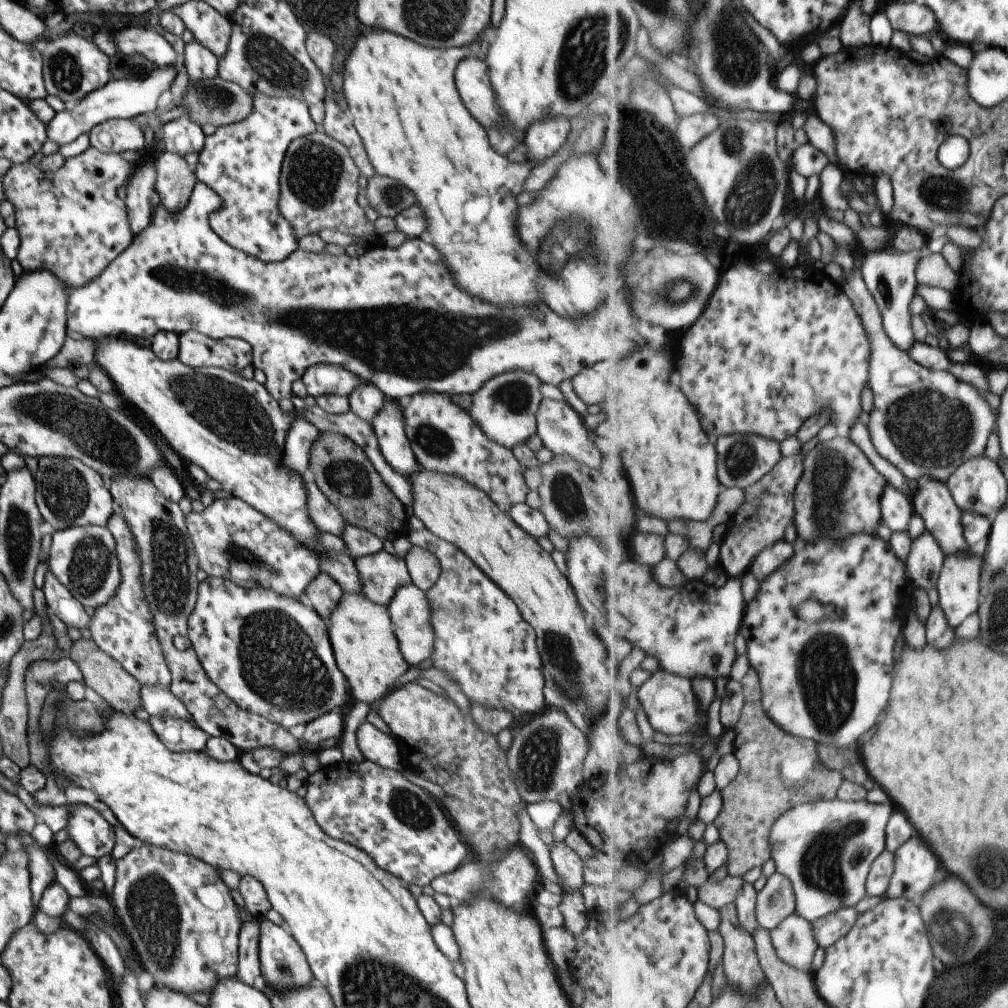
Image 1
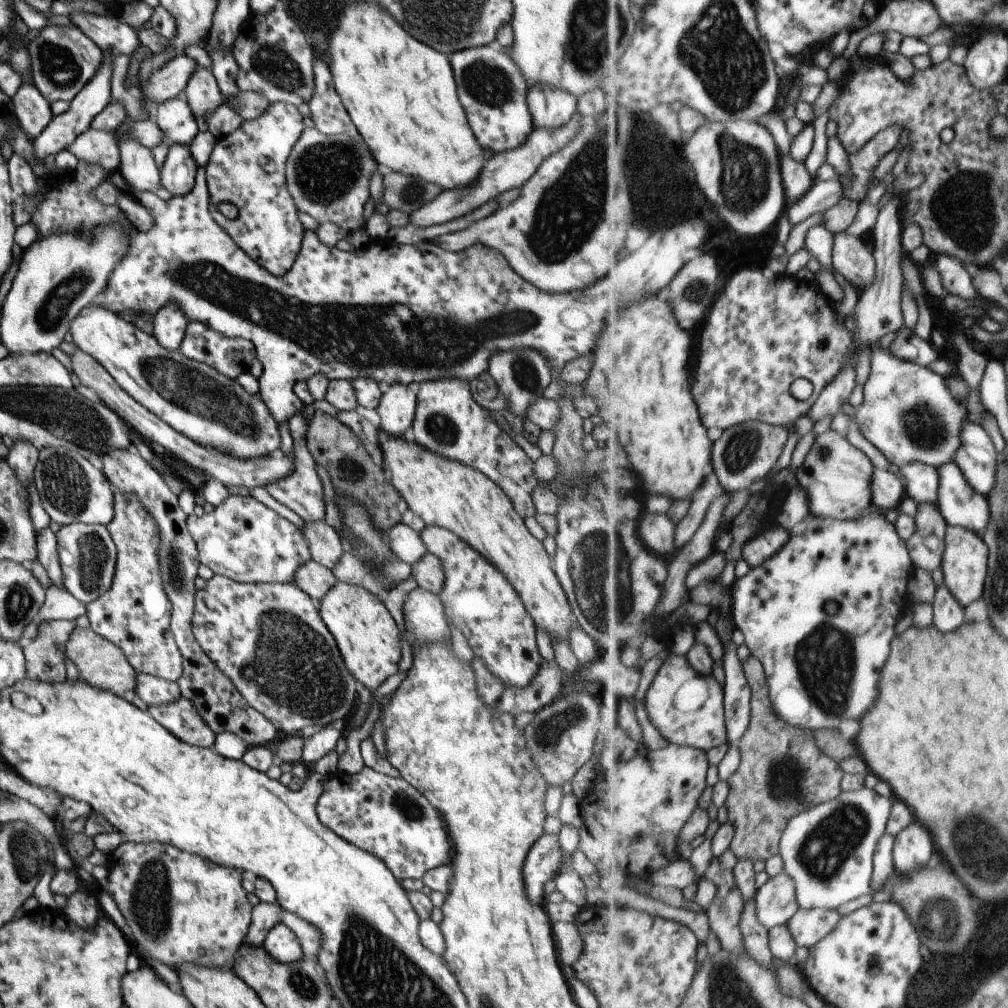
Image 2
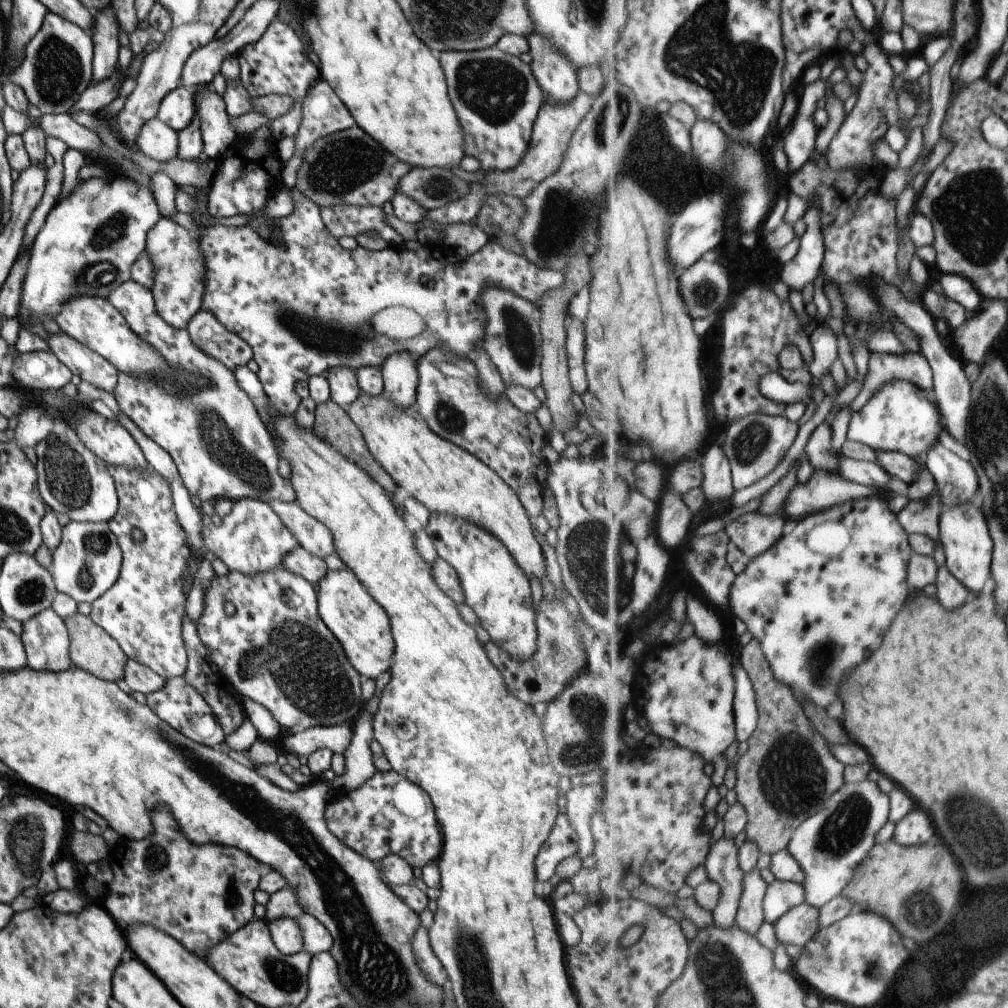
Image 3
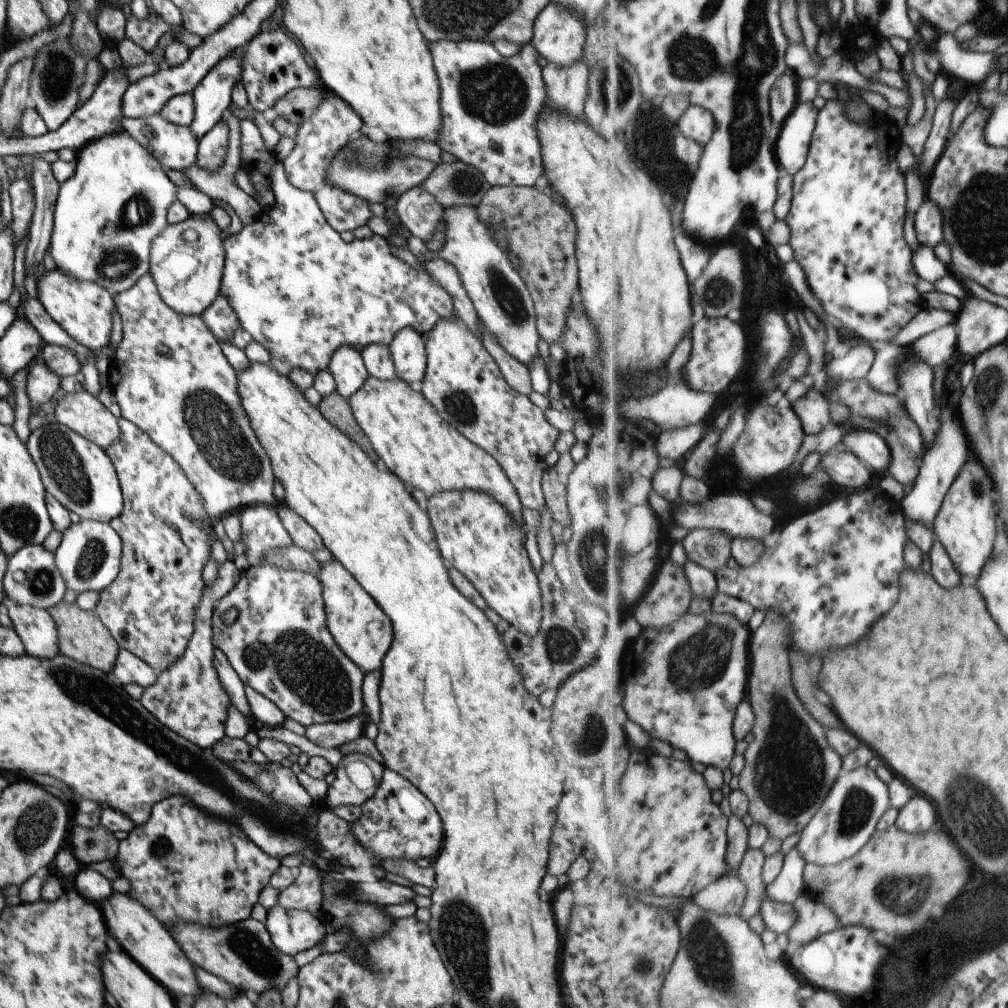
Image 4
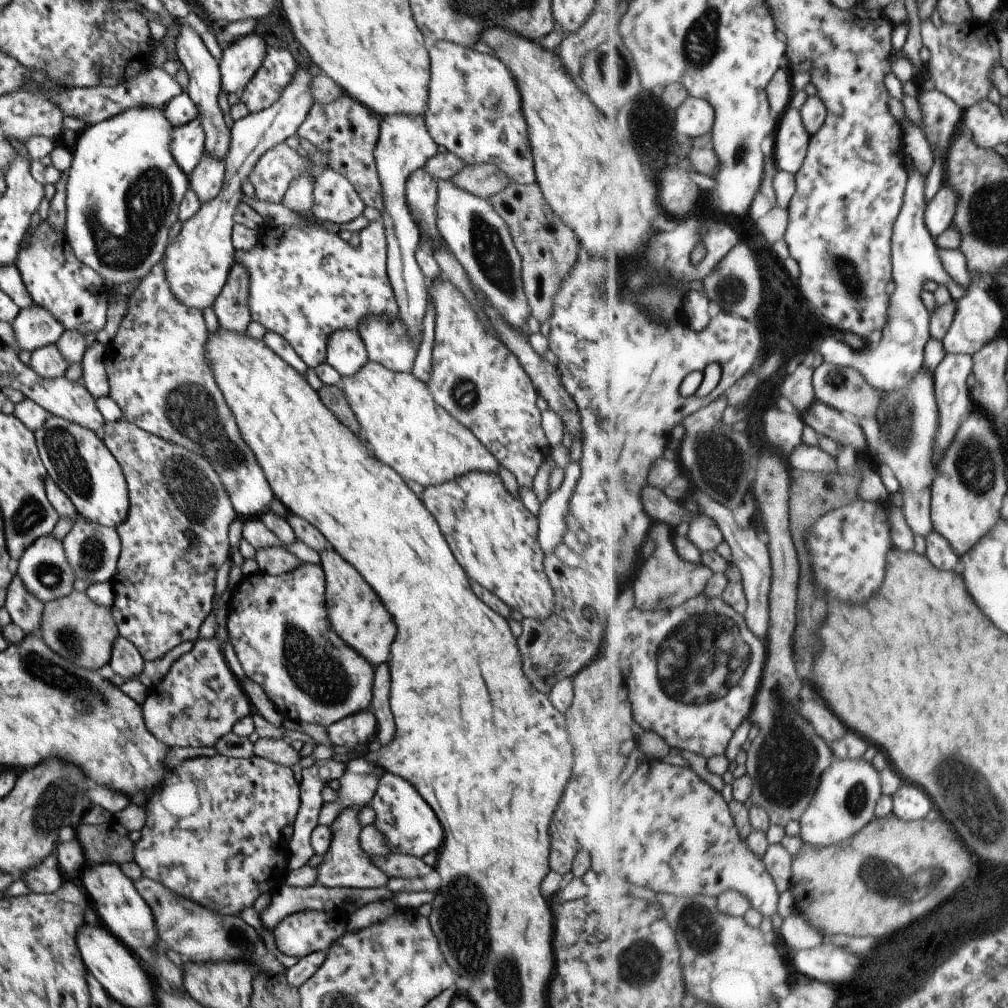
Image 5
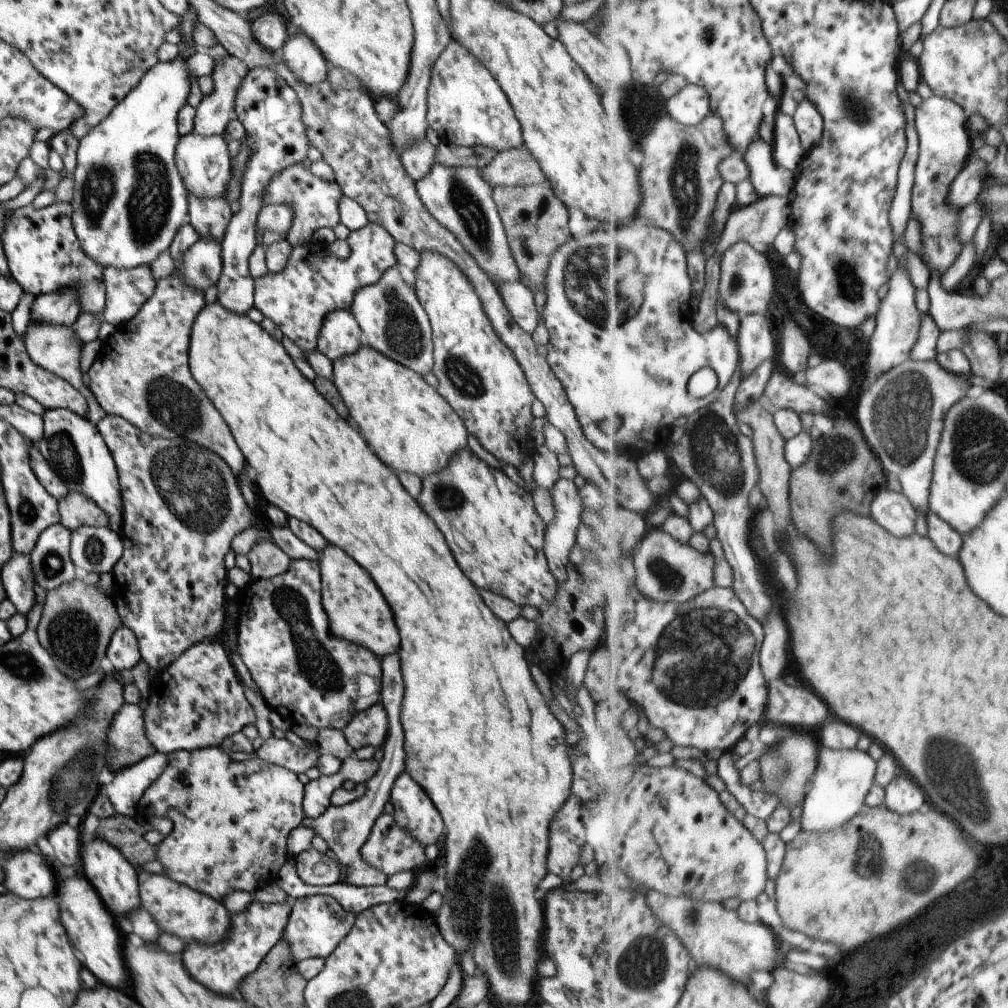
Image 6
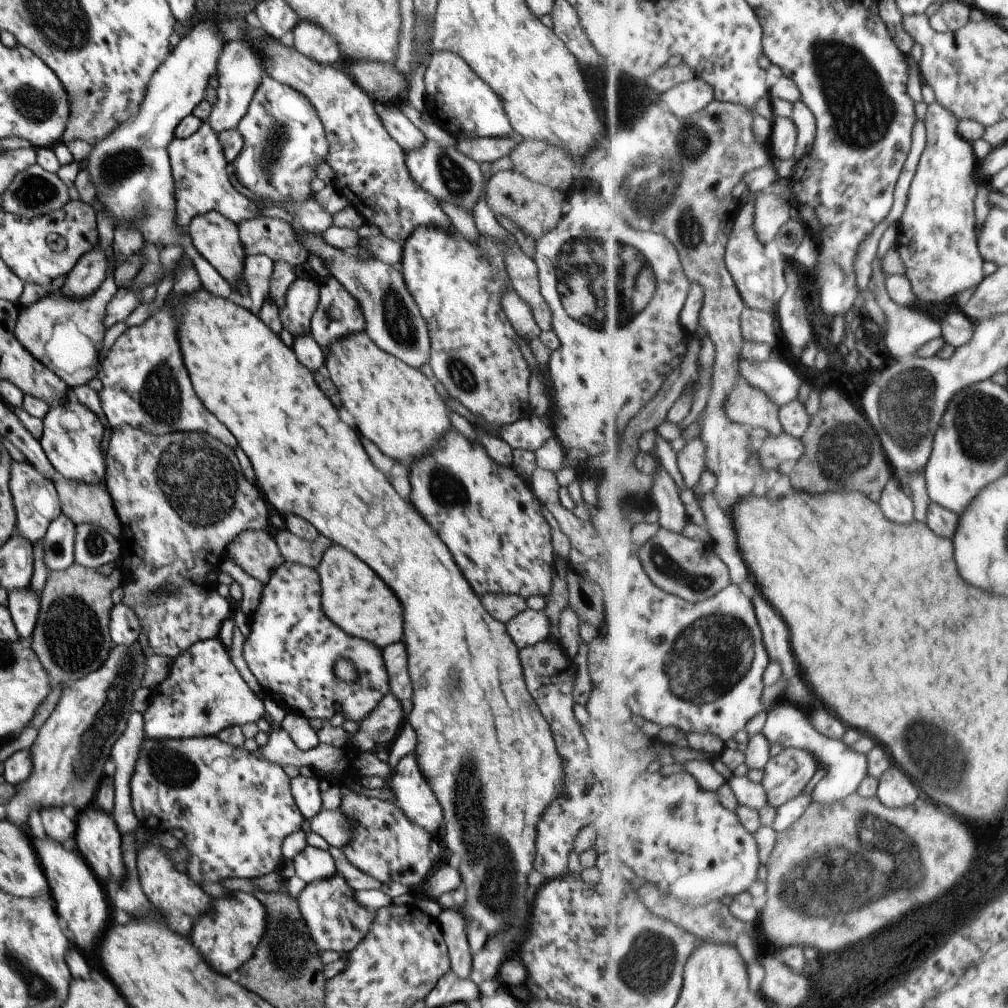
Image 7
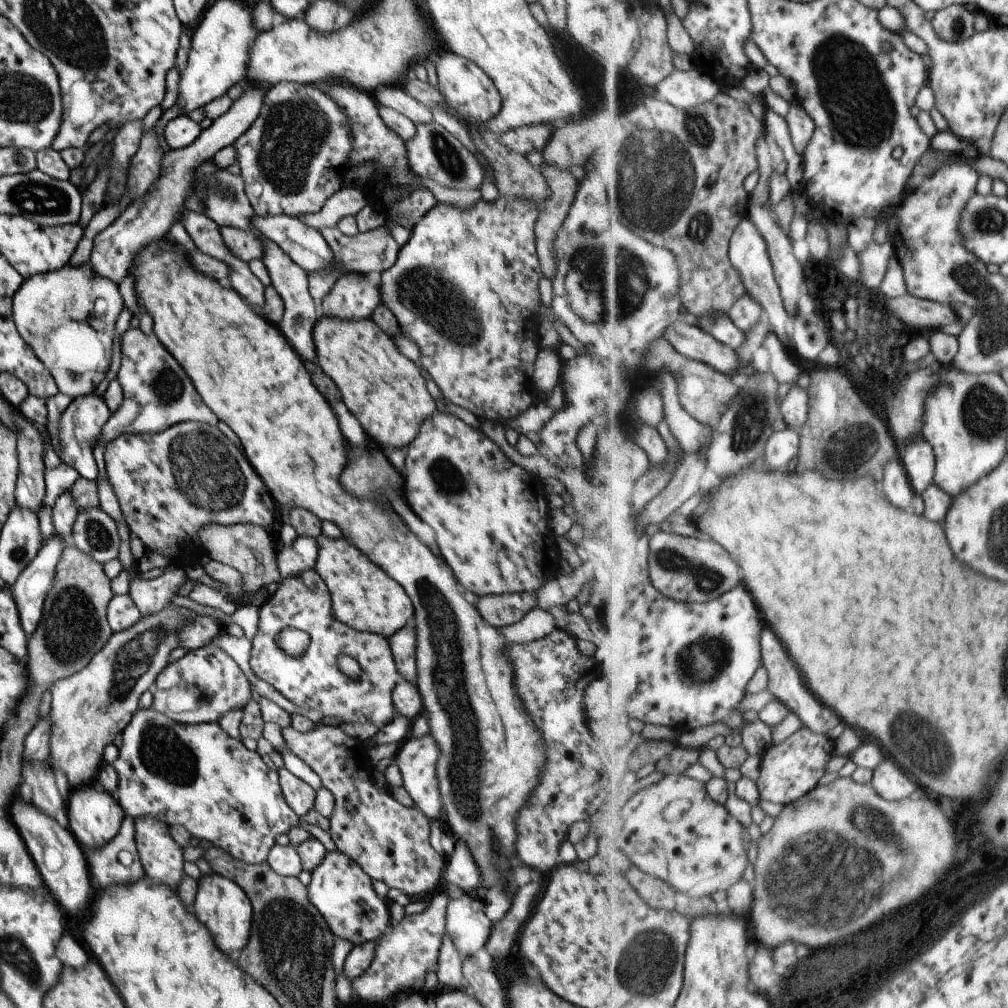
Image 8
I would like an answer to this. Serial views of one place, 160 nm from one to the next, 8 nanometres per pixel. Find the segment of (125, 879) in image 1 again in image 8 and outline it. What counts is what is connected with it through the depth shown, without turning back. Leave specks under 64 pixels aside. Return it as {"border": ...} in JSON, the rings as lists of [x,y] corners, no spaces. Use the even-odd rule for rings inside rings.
{"border":[[[151,707],[138,708],[118,738],[120,739],[120,743],[118,743],[119,752],[115,761],[112,763],[112,767],[116,772],[115,799],[119,803],[122,812],[129,818],[153,816],[169,826],[184,826],[190,836],[211,841],[213,846],[228,852],[236,860],[243,861],[244,864],[249,865],[259,864],[265,861],[269,849],[274,845],[274,836],[286,834],[287,830],[297,825],[299,817],[291,810],[290,806],[287,806],[278,785],[278,774],[276,771],[267,768],[256,751],[247,750],[241,743],[240,738],[231,738],[228,734],[225,734],[217,722],[182,725],[178,722],[171,721],[170,718],[158,713]]]}

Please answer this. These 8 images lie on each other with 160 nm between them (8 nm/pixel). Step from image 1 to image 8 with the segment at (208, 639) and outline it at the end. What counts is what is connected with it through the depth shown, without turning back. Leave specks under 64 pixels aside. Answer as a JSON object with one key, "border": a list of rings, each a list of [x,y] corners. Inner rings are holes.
{"border":[[[304,570],[301,574],[281,579],[278,588],[271,593],[258,612],[258,629],[250,640],[248,665],[252,673],[271,684],[285,700],[302,711],[317,710],[322,716],[338,716],[342,722],[370,722],[381,729],[394,717],[391,691],[399,680],[395,661],[388,645],[388,639],[375,633],[358,632],[339,622],[330,609],[330,596],[323,579],[313,570]],[[294,628],[308,634],[309,644],[302,657],[293,659],[275,646],[275,635],[281,629]],[[341,655],[350,656],[360,668],[356,679],[347,678],[337,666]]]}

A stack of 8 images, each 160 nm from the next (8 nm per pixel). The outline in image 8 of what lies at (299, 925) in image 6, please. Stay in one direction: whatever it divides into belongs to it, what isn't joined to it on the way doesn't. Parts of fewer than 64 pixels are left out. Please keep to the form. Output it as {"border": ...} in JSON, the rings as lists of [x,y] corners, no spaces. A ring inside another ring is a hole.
{"border":[[[337,849],[325,851],[306,885],[309,902],[325,919],[333,935],[353,945],[377,940],[391,924],[389,905],[371,887],[371,879],[346,854]]]}

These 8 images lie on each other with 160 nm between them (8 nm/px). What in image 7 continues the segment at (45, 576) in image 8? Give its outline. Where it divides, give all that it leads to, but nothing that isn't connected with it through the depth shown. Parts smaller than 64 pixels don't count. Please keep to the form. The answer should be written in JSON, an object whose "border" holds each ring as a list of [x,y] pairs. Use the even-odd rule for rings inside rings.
{"border":[[[31,587],[15,589],[6,594],[9,611],[18,638],[29,638],[34,629],[40,598]]]}

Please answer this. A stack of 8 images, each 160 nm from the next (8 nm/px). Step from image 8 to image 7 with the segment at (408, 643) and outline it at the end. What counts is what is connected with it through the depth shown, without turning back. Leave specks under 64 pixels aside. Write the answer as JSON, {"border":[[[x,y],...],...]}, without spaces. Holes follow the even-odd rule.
{"border":[[[401,642],[391,643],[382,648],[383,664],[388,676],[388,689],[401,703],[404,718],[407,718],[411,710],[411,684],[407,676],[405,666],[405,648]]]}

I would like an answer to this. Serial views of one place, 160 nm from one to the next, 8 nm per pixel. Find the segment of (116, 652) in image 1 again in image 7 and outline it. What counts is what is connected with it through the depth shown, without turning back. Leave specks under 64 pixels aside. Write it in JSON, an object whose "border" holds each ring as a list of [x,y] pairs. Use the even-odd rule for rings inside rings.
{"border":[[[120,426],[110,430],[108,447],[104,455],[106,462],[106,473],[104,474],[104,486],[111,497],[118,521],[120,522],[120,566],[121,574],[124,576],[123,597],[121,604],[128,606],[138,618],[140,628],[147,634],[148,645],[153,648],[155,654],[175,658],[184,650],[187,650],[194,642],[205,639],[218,638],[221,622],[229,617],[229,604],[216,592],[216,583],[209,581],[209,572],[218,570],[220,563],[225,558],[225,548],[232,538],[239,533],[250,530],[258,531],[269,528],[270,507],[262,494],[259,494],[258,487],[247,482],[239,470],[235,454],[223,446],[215,437],[199,431],[173,432],[166,435],[152,435],[144,433],[139,429],[130,426]],[[208,576],[208,578],[207,578]],[[165,589],[167,595],[159,595],[158,592]]]}

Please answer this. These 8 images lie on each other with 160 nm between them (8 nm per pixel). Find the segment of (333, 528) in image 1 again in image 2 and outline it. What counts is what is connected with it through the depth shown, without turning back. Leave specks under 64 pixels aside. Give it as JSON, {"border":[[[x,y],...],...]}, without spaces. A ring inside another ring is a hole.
{"border":[[[297,411],[291,418],[288,418],[287,426],[292,438],[292,456],[294,457],[293,470],[283,478],[272,483],[267,483],[262,486],[267,491],[267,494],[293,510],[304,523],[315,522],[324,518],[324,503],[322,497],[322,486],[317,474],[315,473],[314,460],[309,454],[306,447],[306,420],[304,419],[304,412]]]}

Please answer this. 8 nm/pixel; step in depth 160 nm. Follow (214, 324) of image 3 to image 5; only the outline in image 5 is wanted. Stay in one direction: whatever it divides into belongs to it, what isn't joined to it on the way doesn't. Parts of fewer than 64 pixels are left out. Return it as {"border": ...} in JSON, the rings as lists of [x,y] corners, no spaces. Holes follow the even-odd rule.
{"border":[[[232,262],[221,292],[212,302],[219,327],[240,333],[250,321],[248,307],[248,272],[243,265]]]}

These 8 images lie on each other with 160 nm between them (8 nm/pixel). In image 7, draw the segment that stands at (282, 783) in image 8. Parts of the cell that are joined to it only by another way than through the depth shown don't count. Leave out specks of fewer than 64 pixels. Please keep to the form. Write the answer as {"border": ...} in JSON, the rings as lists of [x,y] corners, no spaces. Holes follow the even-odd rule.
{"border":[[[301,775],[290,778],[290,793],[303,818],[313,818],[322,809],[318,780]]]}

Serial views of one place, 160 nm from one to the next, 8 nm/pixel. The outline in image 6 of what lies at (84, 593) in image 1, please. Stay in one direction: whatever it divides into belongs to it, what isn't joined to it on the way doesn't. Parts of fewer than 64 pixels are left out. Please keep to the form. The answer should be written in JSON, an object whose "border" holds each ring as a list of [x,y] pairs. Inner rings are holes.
{"border":[[[81,525],[70,532],[68,555],[79,574],[111,572],[122,550],[119,533],[109,527]]]}

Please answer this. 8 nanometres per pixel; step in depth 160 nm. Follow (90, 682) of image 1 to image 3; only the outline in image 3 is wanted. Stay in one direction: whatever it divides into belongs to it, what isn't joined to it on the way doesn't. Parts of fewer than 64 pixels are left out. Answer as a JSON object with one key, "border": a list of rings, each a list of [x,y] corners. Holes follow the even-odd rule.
{"border":[[[75,611],[62,621],[68,634],[68,657],[71,664],[109,682],[116,682],[122,678],[127,655],[123,654],[116,640],[113,640],[100,626],[97,626],[89,615]]]}

